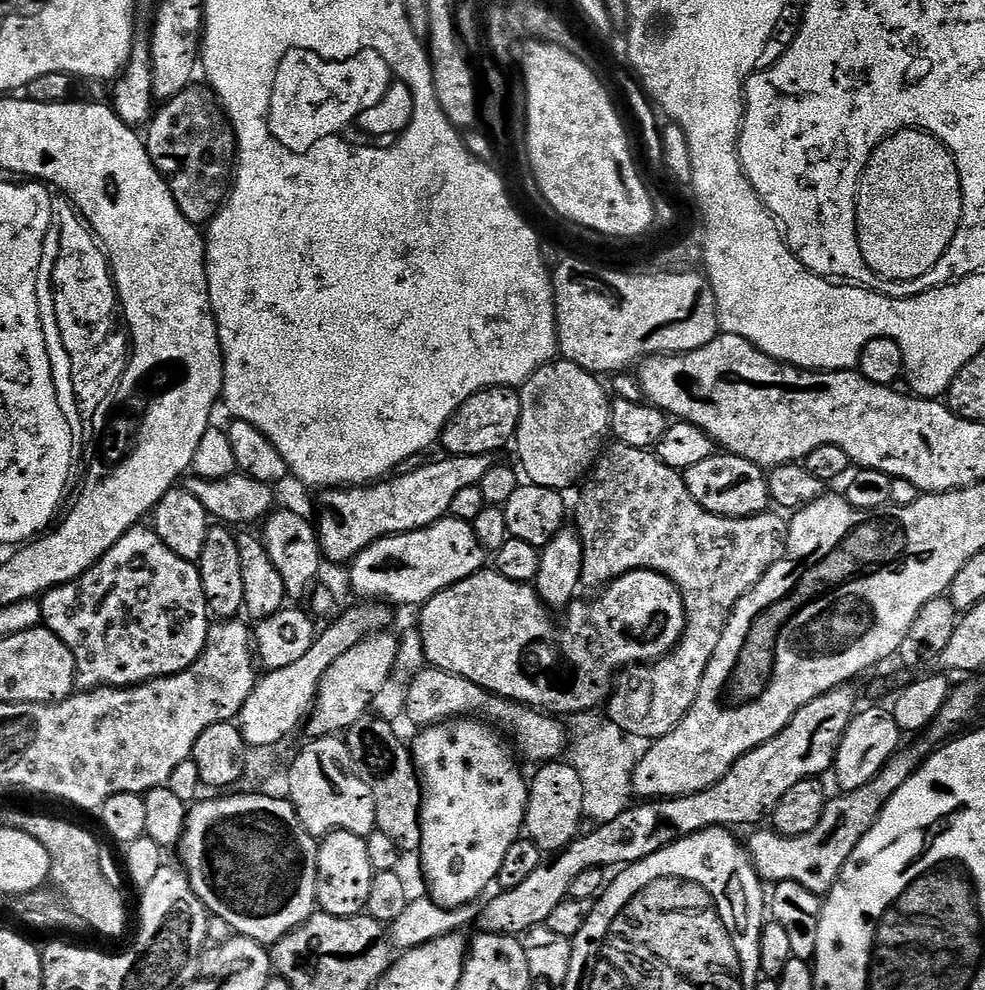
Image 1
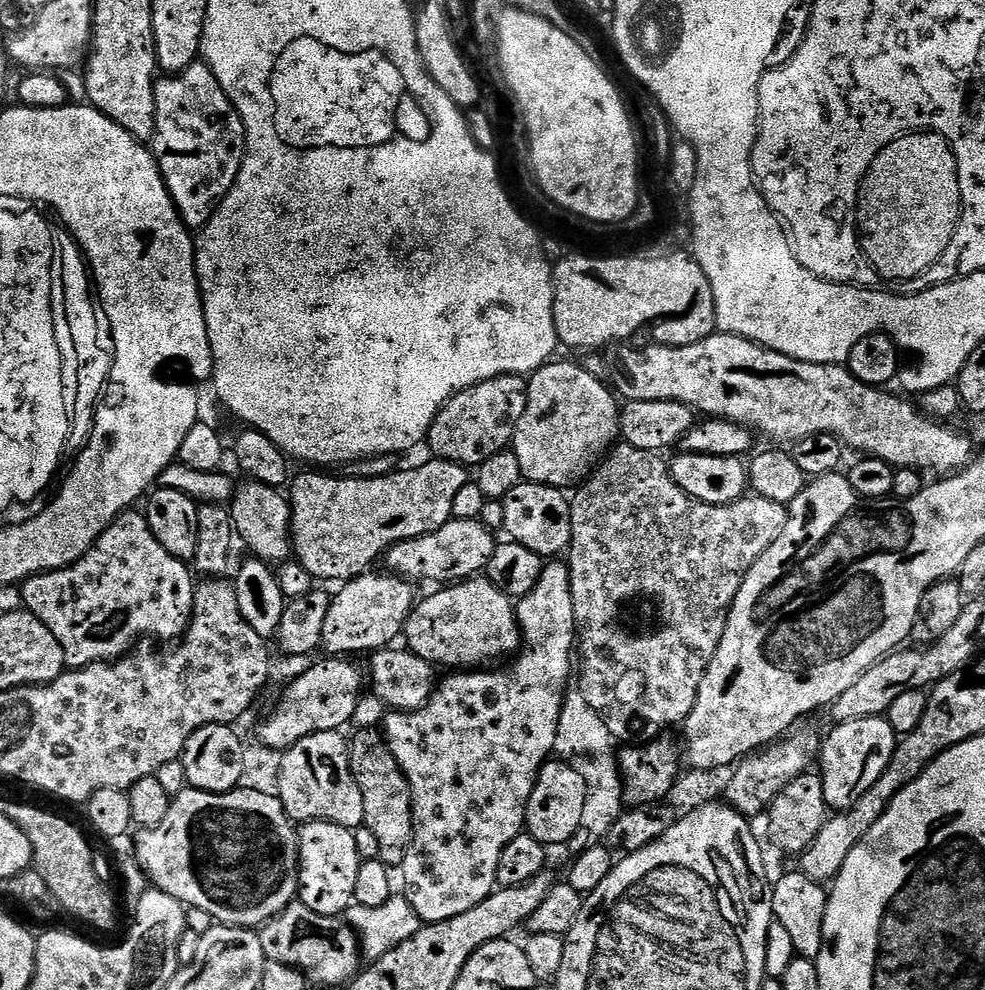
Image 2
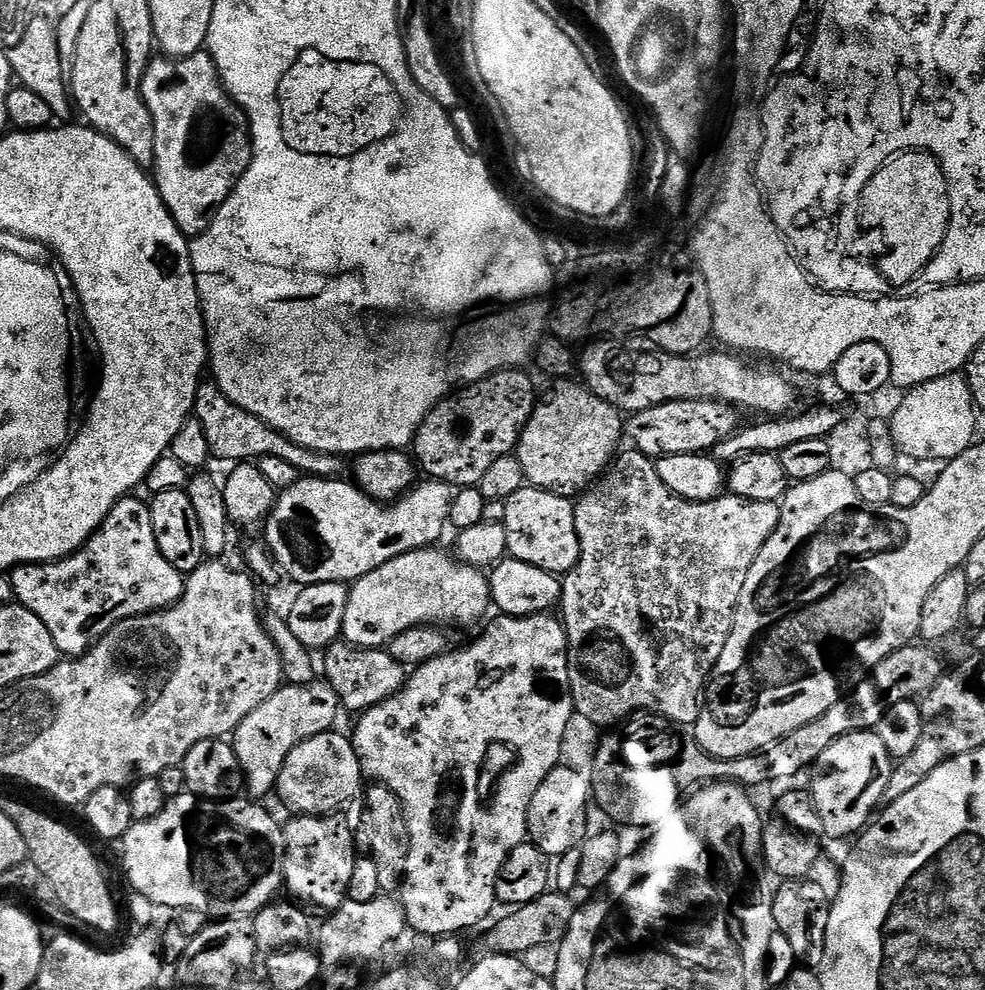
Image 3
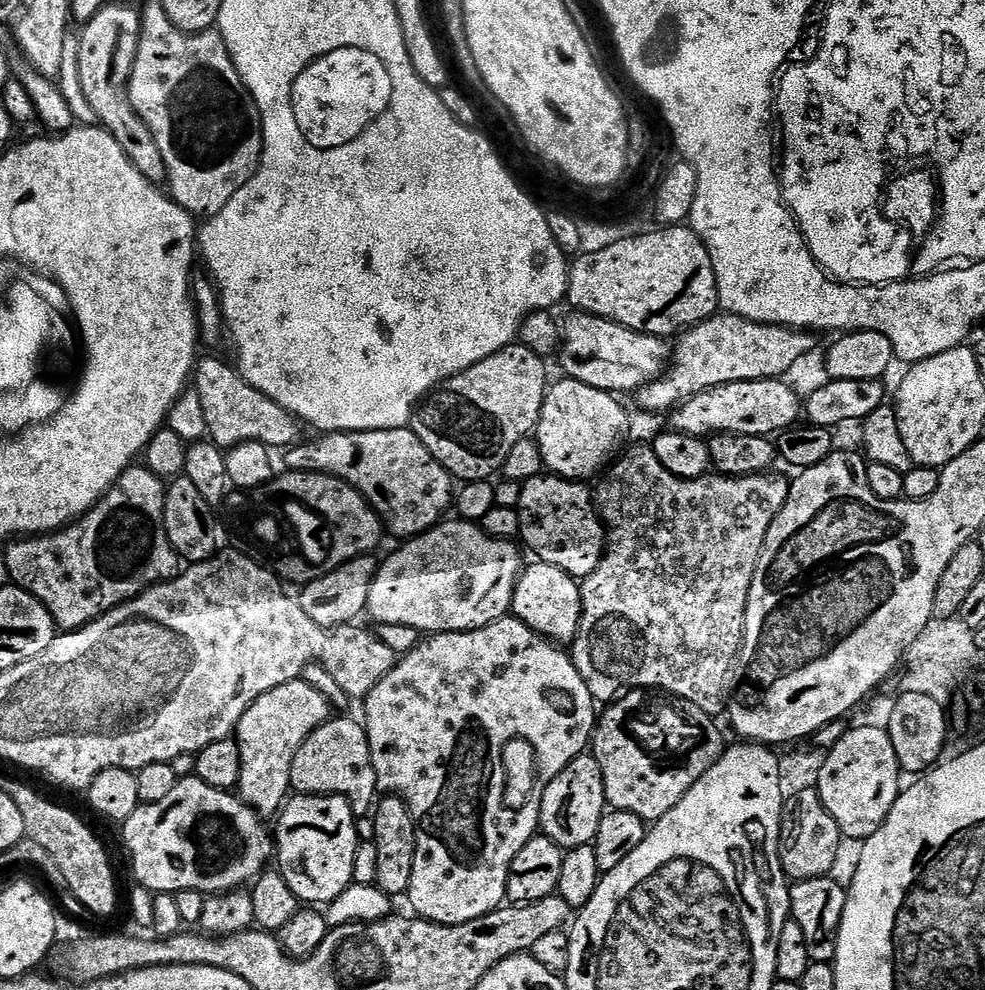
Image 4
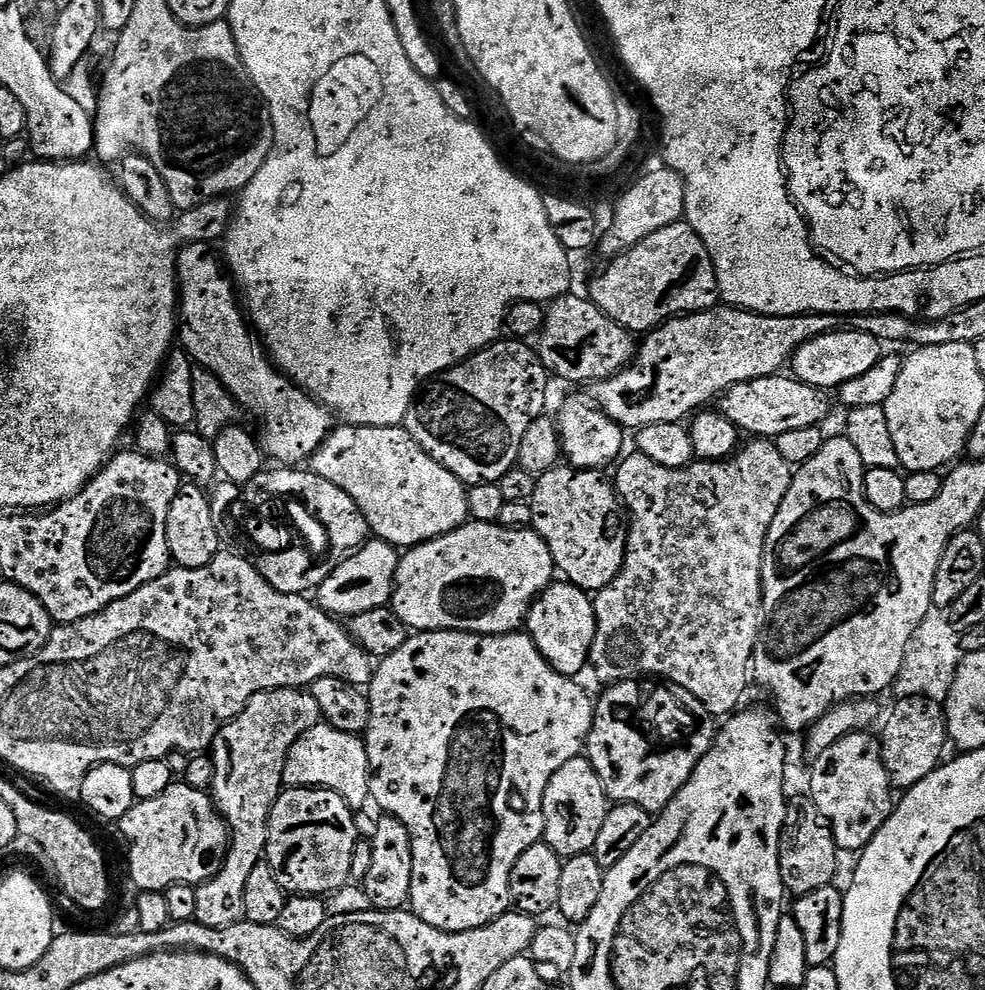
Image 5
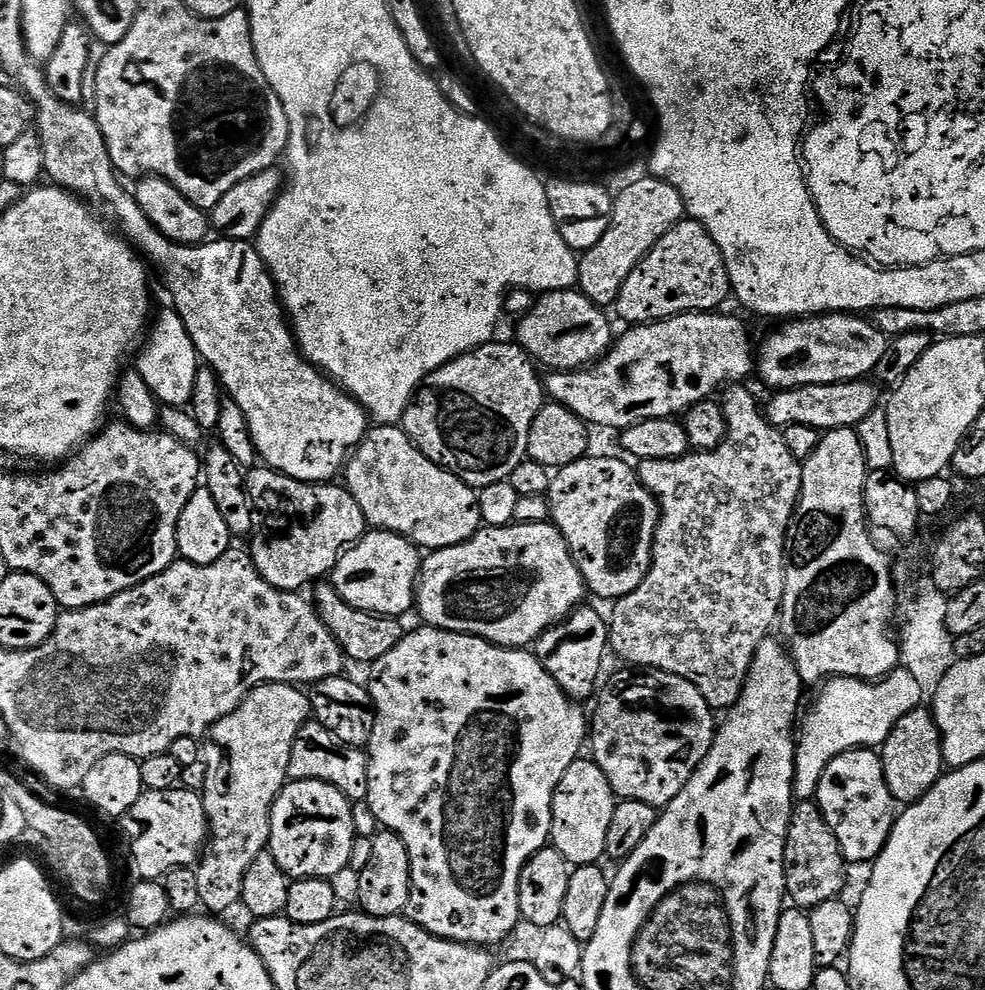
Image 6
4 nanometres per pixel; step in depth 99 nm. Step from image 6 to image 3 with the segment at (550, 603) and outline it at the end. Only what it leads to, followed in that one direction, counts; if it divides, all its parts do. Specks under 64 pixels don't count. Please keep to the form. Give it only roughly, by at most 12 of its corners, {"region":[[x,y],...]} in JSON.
{"region":[[429,546],[351,585],[343,639],[383,649],[490,609],[481,569]]}

